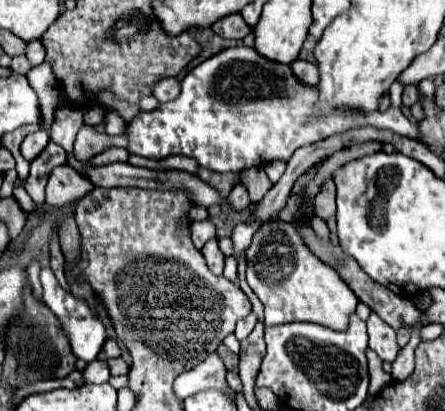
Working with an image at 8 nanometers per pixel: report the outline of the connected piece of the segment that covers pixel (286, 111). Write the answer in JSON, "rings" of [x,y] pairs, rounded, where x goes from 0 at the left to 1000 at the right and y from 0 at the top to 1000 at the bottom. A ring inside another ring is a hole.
{"rings":[[[530,112],[481,131],[427,170],[409,200],[409,224],[391,248],[360,253],[342,273],[315,273],[301,297],[283,302],[279,326],[292,341],[292,375],[342,389],[409,375],[440,384],[449,404],[481,418],[544,418],[620,384],[647,389],[674,355],[692,355],[746,326],[809,307],[872,311],[899,331],[939,341],[939,307],[899,273],[906,217],[892,195],[881,204],[874,217],[879,260],[867,273],[818,277],[796,268],[755,268],[737,287],[688,307],[683,292],[692,292],[715,243],[715,219],[674,204],[652,161],[598,146],[571,117]]]}

